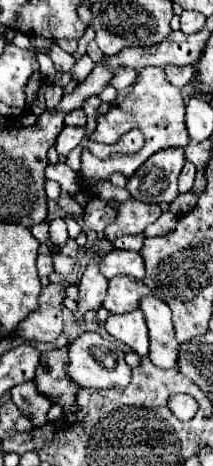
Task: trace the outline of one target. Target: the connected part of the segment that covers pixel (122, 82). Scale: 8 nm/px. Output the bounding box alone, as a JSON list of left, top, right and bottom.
[112,68,136,92]

